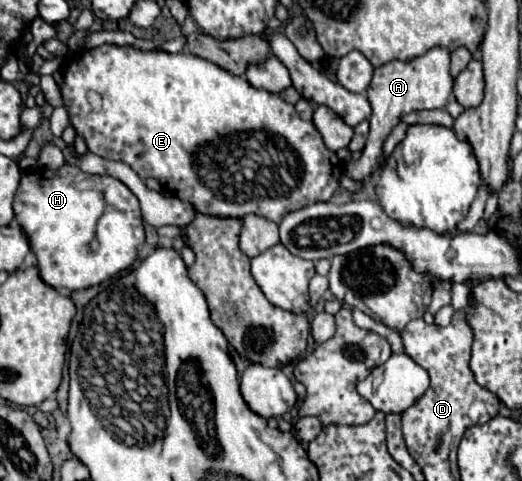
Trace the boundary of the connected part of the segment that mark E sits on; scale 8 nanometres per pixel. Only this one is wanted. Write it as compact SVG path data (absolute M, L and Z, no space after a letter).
M114 44L84 48L84 50L80 50L80 56L74 54L68 60L68 66L64 70L64 82L60 86L60 94L62 94L64 106L70 114L70 122L74 126L76 134L80 134L84 138L84 142L92 154L98 154L108 160L120 160L120 162L126 160L126 164L142 180L156 178L164 190L168 190L170 194L174 194L176 198L180 198L184 202L192 204L196 208L196 212L200 212L200 214L228 216L228 218L244 218L246 214L256 214L256 216L262 216L262 218L268 218L268 220L280 224L280 220L288 212L300 210L314 202L330 200L340 184L342 162L336 158L336 154L332 150L328 150L324 146L324 140L322 140L320 132L316 130L316 126L312 122L300 120L300 116L296 116L296 110L292 104L284 102L278 94L272 94L266 90L256 90L248 84L246 78L232 76L230 72L224 72L220 66L216 66L208 60L200 60L198 56L192 56L192 54L182 54L182 52L170 54L164 50L138 50L132 46L114 46Z

